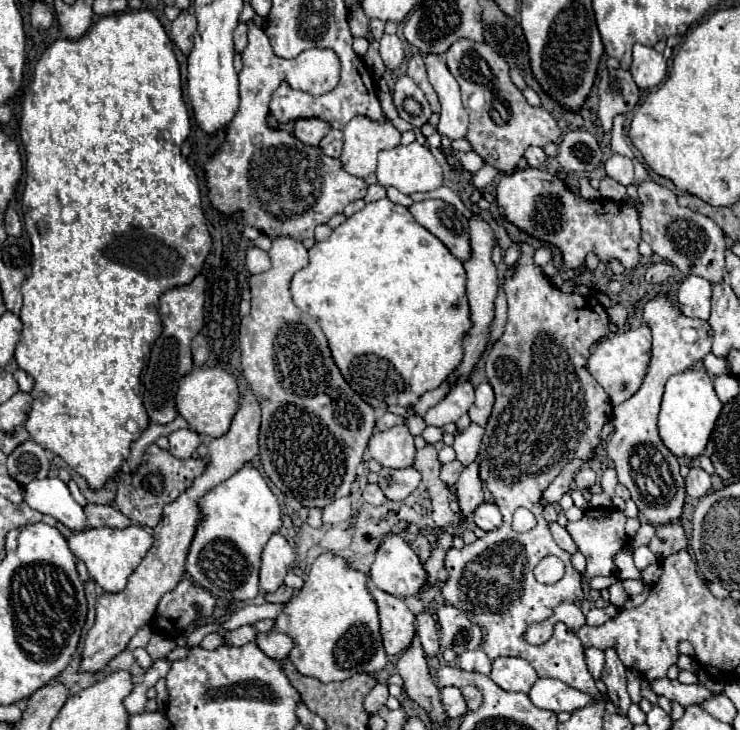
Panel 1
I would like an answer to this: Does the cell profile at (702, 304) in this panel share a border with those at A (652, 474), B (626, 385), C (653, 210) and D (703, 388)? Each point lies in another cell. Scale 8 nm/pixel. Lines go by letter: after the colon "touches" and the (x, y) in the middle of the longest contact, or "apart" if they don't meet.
A: touches (689, 317)
B: apart
C: touches (698, 275)
D: apart

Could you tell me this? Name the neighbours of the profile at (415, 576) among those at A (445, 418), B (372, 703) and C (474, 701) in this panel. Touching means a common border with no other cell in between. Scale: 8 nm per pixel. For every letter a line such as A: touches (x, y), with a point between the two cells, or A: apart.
A: apart
B: apart
C: apart

